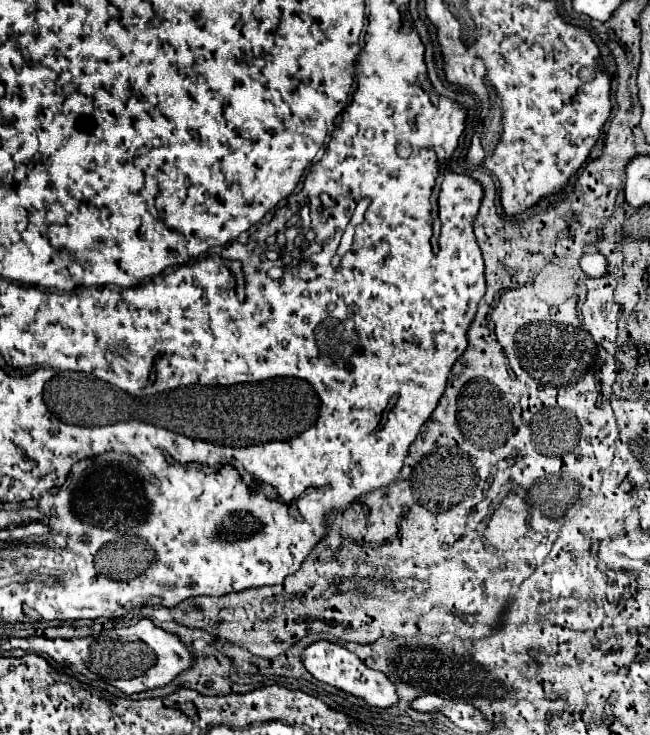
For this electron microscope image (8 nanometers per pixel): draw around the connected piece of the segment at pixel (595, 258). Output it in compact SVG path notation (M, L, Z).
M596 252L592 256L584 254L584 258L580 260L580 268L588 278L604 278L608 274L606 258L600 252Z

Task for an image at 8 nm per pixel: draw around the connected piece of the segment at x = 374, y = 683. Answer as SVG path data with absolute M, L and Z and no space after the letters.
M316 642L312 646L306 648L304 652L304 658L302 658L306 670L320 682L326 682L346 694L352 694L364 702L368 702L368 706L374 706L374 708L392 708L400 702L398 698L398 692L396 692L396 686L388 680L388 676L384 676L382 672L378 670L372 670L368 668L354 652L346 650L344 646L340 644L332 644L332 642Z

